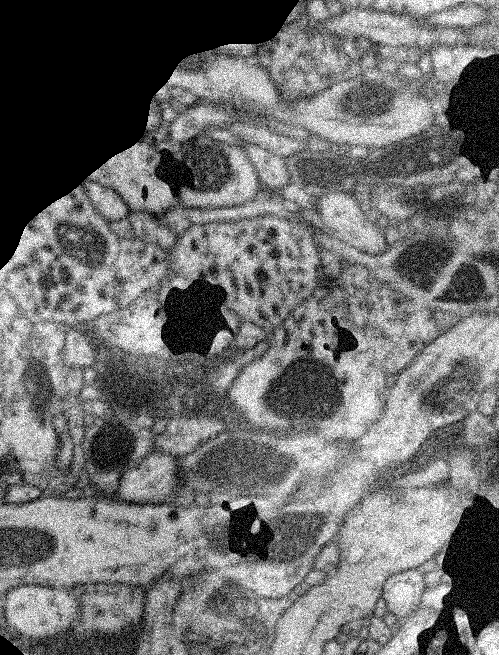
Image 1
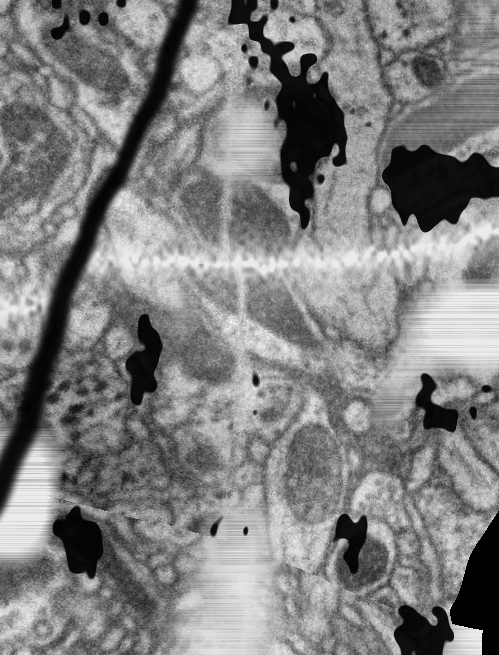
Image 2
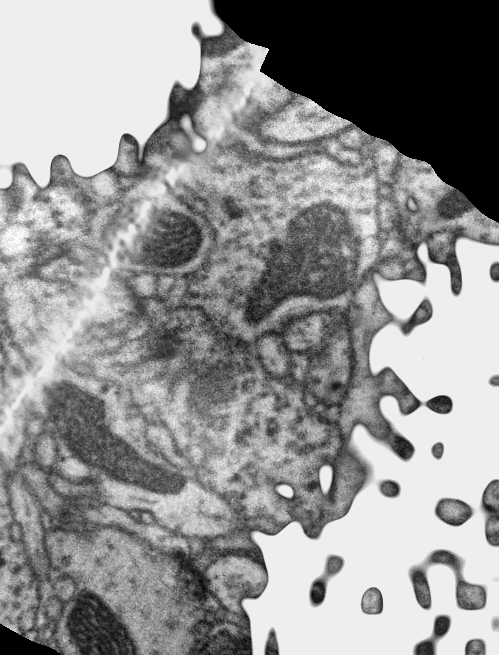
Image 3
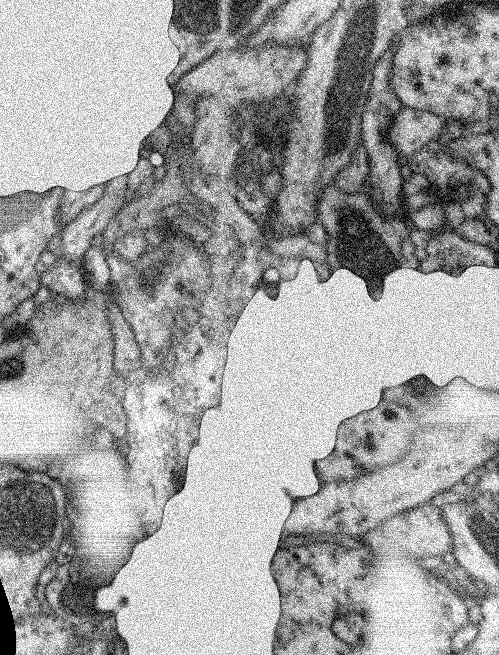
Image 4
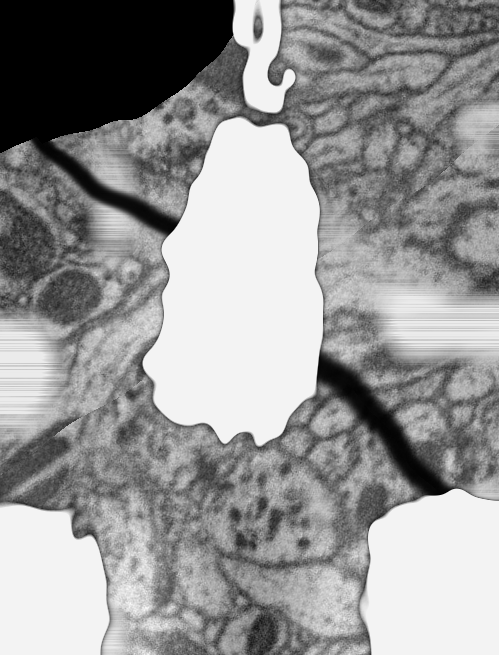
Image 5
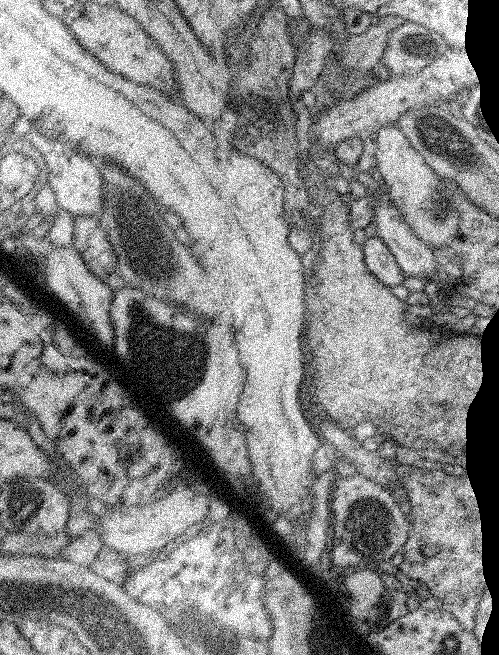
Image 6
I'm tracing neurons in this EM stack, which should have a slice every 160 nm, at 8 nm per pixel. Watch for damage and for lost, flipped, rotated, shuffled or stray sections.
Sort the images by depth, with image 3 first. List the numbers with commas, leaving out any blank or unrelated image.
3, 4, 5, 6, 1, 2

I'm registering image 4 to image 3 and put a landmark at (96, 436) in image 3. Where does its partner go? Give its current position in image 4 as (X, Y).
(157, 285)

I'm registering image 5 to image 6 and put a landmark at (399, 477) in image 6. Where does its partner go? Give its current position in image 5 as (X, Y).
(77, 247)

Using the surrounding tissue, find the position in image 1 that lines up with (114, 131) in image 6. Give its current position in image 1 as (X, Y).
(111, 540)

